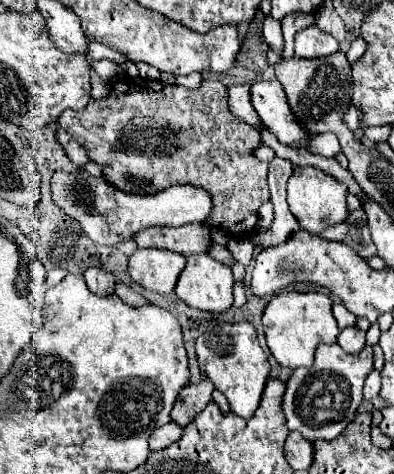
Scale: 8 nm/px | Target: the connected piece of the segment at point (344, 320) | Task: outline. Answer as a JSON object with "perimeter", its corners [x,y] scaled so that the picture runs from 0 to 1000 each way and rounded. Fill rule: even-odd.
{"perimeter":[[[850,637],[845,641],[845,667],[855,675],[855,688],[871,696],[871,692],[886,692],[886,688],[901,688],[901,662],[896,658],[881,658],[881,650],[865,641],[865,637]]]}

